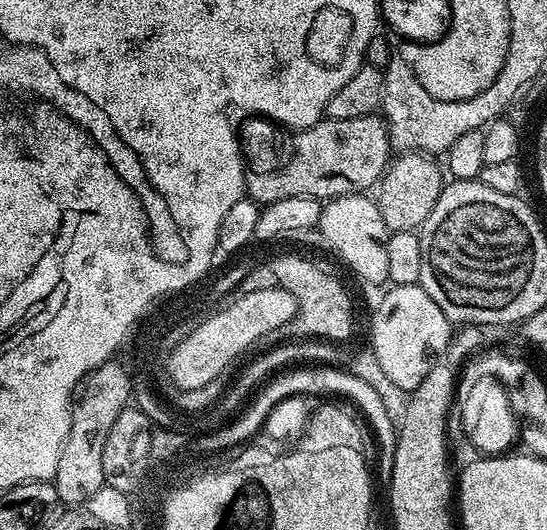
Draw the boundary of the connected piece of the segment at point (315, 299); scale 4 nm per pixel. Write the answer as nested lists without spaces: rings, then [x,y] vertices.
[[[285,254],[272,259],[271,265],[278,277],[278,286],[291,292],[297,300],[297,315],[289,322],[288,337],[293,340],[322,339],[344,343],[353,334],[353,302],[345,286],[333,274],[316,266],[309,258],[297,254]]]

